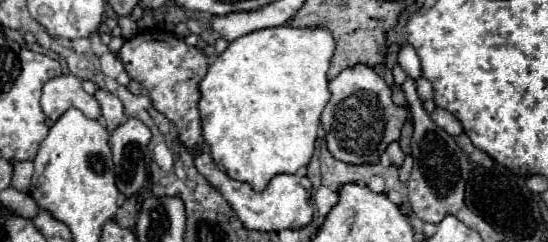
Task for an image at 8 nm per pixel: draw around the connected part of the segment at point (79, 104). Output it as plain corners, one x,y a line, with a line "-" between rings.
63,74
59,78
45,82
41,108
45,116
51,118
53,122
59,120
69,108
77,108
87,118
93,118
93,120
101,118
99,102
81,88
81,80
75,78
73,74

